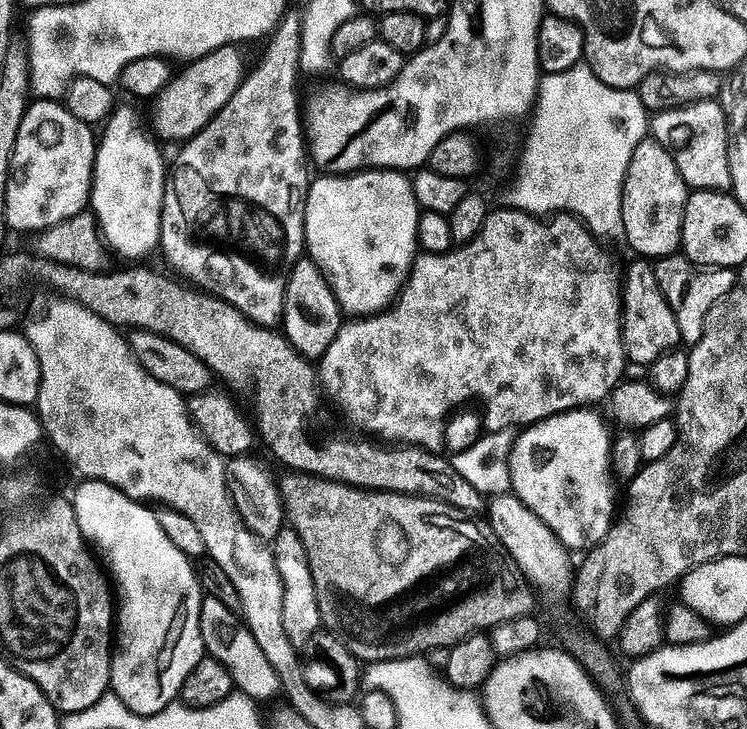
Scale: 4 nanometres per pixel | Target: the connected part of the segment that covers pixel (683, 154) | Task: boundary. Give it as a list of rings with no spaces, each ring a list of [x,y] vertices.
[[[707,100],[678,110],[655,113],[650,120],[650,136],[663,145],[672,140],[672,157],[676,159],[678,170],[689,189],[731,193],[728,119],[719,102]]]

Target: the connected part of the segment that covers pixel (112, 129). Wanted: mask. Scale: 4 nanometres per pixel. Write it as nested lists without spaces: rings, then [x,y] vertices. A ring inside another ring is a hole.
[[[117,107],[108,117],[102,131],[104,136],[102,132],[96,150],[90,211],[100,223],[100,234],[104,238],[109,253],[117,252],[122,259],[132,260],[128,262],[144,262],[152,251],[160,248],[164,187],[170,183],[170,172],[169,169],[168,172],[164,169],[164,156],[159,148],[161,145],[154,139],[145,121],[144,124],[140,121],[140,116],[134,109]]]

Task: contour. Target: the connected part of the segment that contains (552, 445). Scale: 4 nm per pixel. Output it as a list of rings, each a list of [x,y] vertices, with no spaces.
[[[577,410],[575,412],[564,412],[560,416],[551,416],[548,420],[528,425],[527,428],[523,429],[523,431],[517,435],[520,437],[518,437],[513,444],[510,444],[510,459],[508,465],[510,466],[510,478],[512,479],[512,492],[527,508],[534,510],[534,514],[538,514],[538,518],[542,518],[542,522],[546,522],[546,526],[563,542],[564,547],[573,553],[580,551],[580,553],[583,553],[585,550],[592,550],[603,543],[604,539],[608,537],[608,531],[612,529],[614,517],[618,512],[618,504],[616,508],[616,488],[612,485],[612,480],[614,481],[614,469],[612,467],[614,436],[608,433],[608,428],[604,425],[603,418],[596,412],[599,411]]]

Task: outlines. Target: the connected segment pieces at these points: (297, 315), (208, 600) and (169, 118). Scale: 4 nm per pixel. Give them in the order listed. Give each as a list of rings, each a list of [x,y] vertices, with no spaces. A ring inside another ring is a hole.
[[[310,258],[296,261],[291,272],[287,273],[288,285],[284,299],[284,318],[282,321],[283,335],[301,352],[306,359],[319,361],[340,333],[345,324],[345,313],[340,310],[340,303],[330,286],[330,282],[322,274],[320,267]]]
[[[205,595],[200,615],[200,629],[205,653],[222,666],[226,666],[226,670],[230,670],[230,678],[234,678],[236,692],[239,695],[248,696],[257,702],[272,700],[276,695],[281,695],[279,676],[266,655],[262,654],[254,634],[242,627],[241,617],[235,611],[232,613],[218,597]]]
[[[229,46],[227,48],[219,48],[216,52],[211,52],[208,56],[203,56],[201,60],[191,61],[187,65],[185,72],[180,71],[173,75],[172,80],[165,88],[158,93],[155,100],[151,101],[152,108],[152,124],[150,120],[150,128],[153,133],[161,141],[164,140],[180,140],[179,142],[192,142],[199,136],[200,131],[209,124],[211,120],[215,120],[217,114],[221,112],[230,101],[234,98],[236,91],[240,89],[246,75],[246,67],[244,68],[244,56],[239,47]]]

